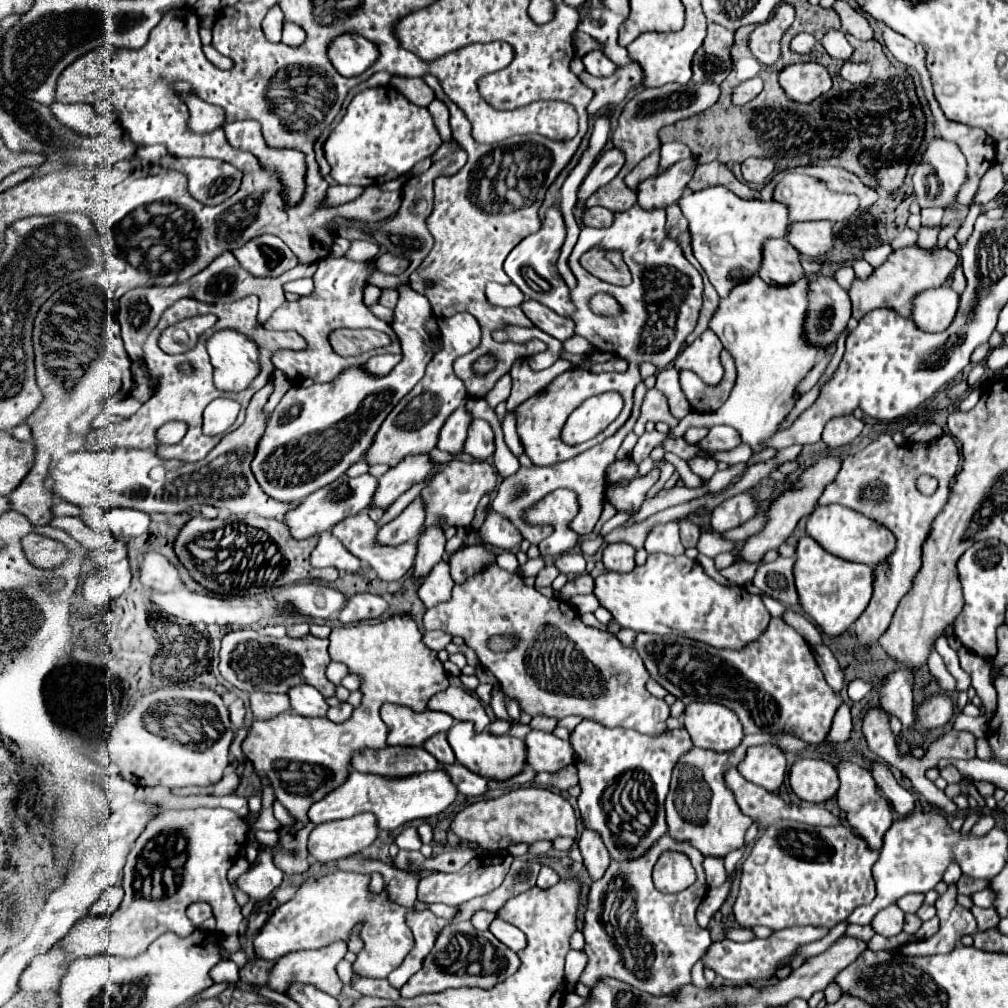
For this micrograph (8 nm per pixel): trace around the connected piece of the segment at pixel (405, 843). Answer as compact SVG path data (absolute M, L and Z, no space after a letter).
M414 826L404 828L398 836L396 836L396 844L402 850L420 850L422 848L422 840L418 836L418 830Z

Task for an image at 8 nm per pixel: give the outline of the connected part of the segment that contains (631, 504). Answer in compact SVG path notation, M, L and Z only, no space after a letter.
M654 468L640 478L634 478L628 486L610 486L606 490L606 500L616 506L616 510L638 510L646 500L646 492L660 478L660 468Z

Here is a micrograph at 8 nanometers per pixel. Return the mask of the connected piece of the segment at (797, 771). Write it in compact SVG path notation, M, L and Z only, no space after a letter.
M802 758L790 768L790 786L806 802L826 802L840 786L838 772L822 758Z

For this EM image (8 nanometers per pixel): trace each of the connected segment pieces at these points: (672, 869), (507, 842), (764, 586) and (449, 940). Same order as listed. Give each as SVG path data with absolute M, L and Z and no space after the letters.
M664 852L654 864L654 886L660 892L682 892L694 882L694 868L680 852Z
M518 788L502 794L492 800L478 800L464 810L460 810L450 830L470 844L476 844L482 850L506 850L512 844L552 840L558 836L576 836L576 816L570 802L552 790L546 788Z
M782 556L774 562L760 564L754 576L754 586L760 588L762 594L772 596L786 606L796 606L798 594L794 588L792 566L794 566L794 558L782 558Z
M458 922L454 926L448 926L438 936L438 942L434 950L428 954L422 970L414 974L402 988L402 998L414 998L418 994L426 992L442 992L448 988L460 988L460 986L472 986L472 988L494 988L496 984L510 978L520 968L520 958L516 952L512 952L508 946L504 946L500 940L492 936L492 932L480 932L470 922Z

